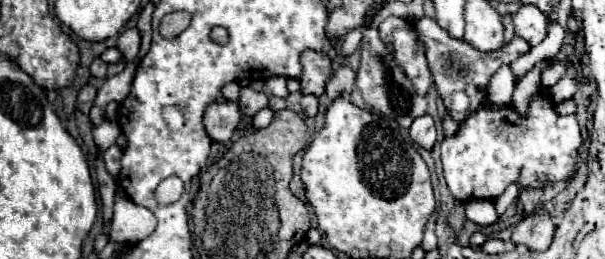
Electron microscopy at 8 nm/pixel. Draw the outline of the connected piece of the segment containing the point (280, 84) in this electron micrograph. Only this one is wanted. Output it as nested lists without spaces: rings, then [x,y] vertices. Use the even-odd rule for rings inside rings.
[[[274,76],[274,78],[268,78],[266,80],[266,90],[274,96],[280,96],[280,98],[288,98],[288,88],[286,88],[286,78],[282,76]]]

